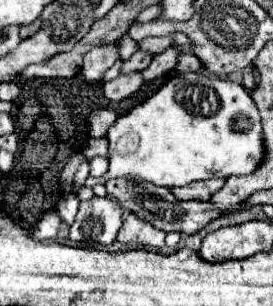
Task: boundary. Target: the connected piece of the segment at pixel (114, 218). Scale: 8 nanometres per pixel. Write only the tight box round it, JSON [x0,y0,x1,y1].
[71,197,123,245]

